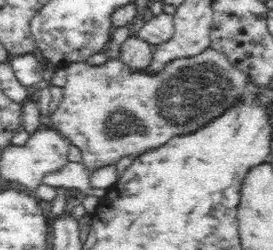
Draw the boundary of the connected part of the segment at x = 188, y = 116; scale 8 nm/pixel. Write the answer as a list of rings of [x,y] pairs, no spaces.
[[[211,47],[198,55],[176,58],[159,67],[156,73],[141,73],[130,69],[121,58],[109,57],[104,64],[73,62],[66,68],[67,82],[61,95],[55,97],[50,123],[72,146],[81,150],[83,164],[87,169],[93,172],[112,166],[127,156],[135,159],[148,150],[167,145],[175,136],[192,134],[233,106],[237,100],[249,97],[245,93],[248,76],[233,66],[222,52]]]

